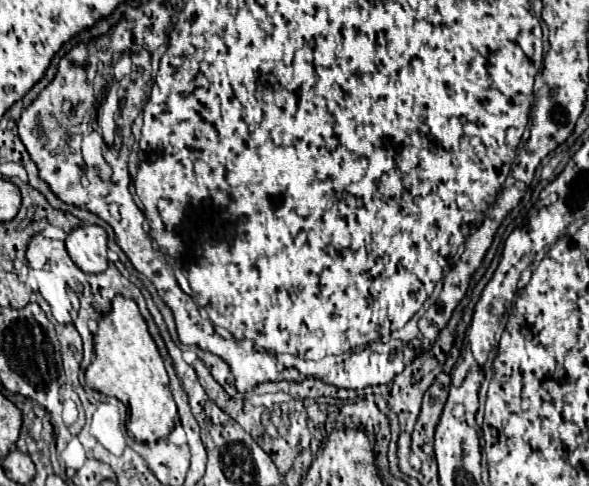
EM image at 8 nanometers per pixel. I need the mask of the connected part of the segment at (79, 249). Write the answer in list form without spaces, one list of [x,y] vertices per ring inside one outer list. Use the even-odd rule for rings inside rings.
[[[82,225],[70,231],[66,249],[72,261],[86,273],[102,273],[108,267],[108,235],[100,225]]]

